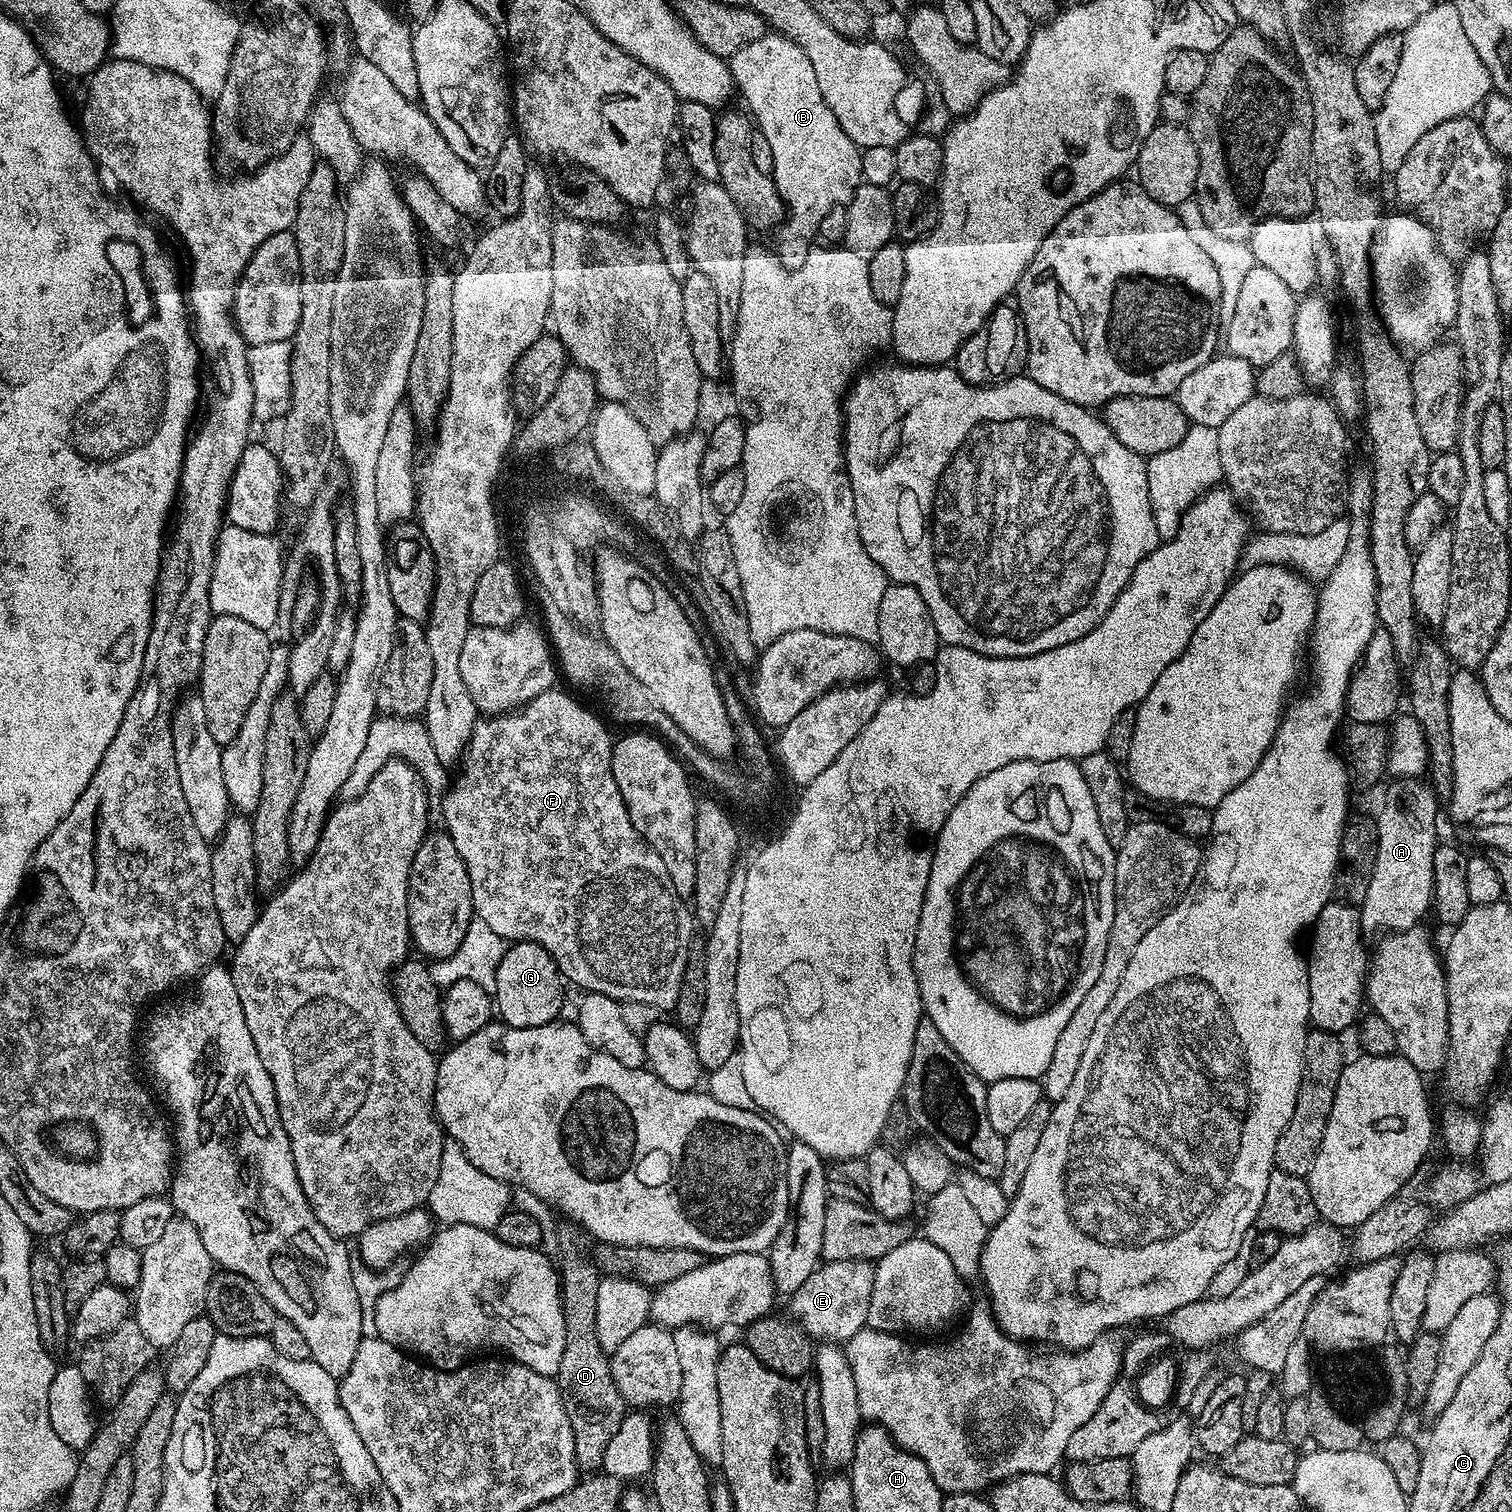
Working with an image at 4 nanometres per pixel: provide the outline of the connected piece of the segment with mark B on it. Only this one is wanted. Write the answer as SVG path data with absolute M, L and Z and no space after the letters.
M766 34L742 46L730 57L730 67L735 87L739 95L740 92L744 95L755 127L766 134L766 142L770 142L770 150L774 154L774 170L770 175L776 184L777 194L784 199L786 209L786 219L774 232L774 255L785 268L791 270L806 262L820 231L822 218L826 218L830 210L844 208L854 198L856 188L862 183L861 149L857 148L846 130L838 126L834 110L826 106L826 98L822 98L822 90L818 90L818 78L814 75L814 66L810 66L810 58L806 58L802 49L787 36Z

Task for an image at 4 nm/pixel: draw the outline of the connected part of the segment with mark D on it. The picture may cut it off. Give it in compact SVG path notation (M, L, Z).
M564 1222L560 1228L560 1260L558 1259L558 1271L560 1273L560 1301L562 1302L562 1310L564 1311L564 1325L566 1326L566 1346L562 1350L562 1362L558 1366L558 1374L554 1377L558 1390L562 1394L562 1406L566 1406L566 1418L570 1418L570 1430L574 1430L574 1452L576 1454L576 1463L581 1469L592 1468L588 1470L596 1470L601 1467L606 1458L606 1446L610 1446L610 1438L614 1438L614 1434L618 1434L618 1426L622 1426L626 1415L626 1405L622 1394L618 1390L618 1386L612 1377L612 1362L609 1353L602 1350L602 1346L598 1344L598 1326L594 1323L594 1314L598 1307L598 1286L602 1279L602 1273L591 1259L584 1257L584 1252L580 1249L580 1243L586 1240L585 1233L581 1231L577 1225L571 1222Z

